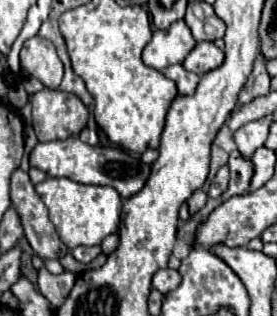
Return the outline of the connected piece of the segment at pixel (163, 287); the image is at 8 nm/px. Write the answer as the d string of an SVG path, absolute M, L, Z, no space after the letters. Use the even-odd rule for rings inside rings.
M159 269L155 275L153 275L153 289L161 291L163 295L177 289L177 285L181 283L181 275L173 269Z

